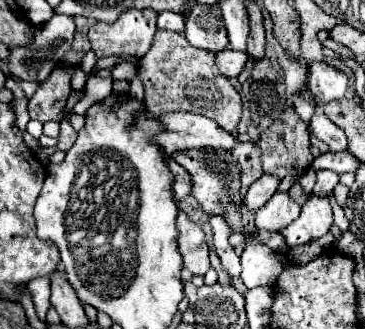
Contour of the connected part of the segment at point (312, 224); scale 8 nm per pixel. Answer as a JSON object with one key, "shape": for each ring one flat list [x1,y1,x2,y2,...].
{"shape":[[311,196,301,208,301,216,287,228,283,228,279,234,285,238,285,244,293,248,311,242,315,238,321,238,323,234,329,232,331,224,333,224,333,212,329,200,323,196]]}

